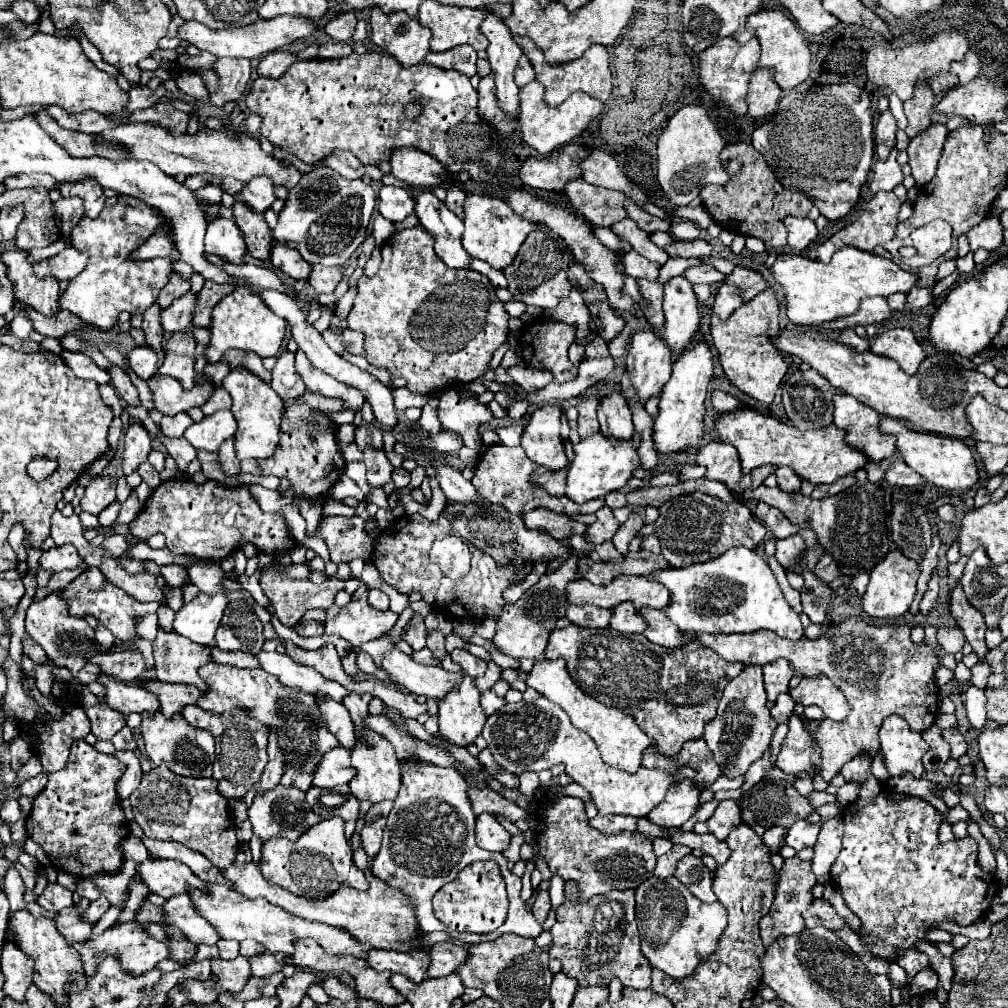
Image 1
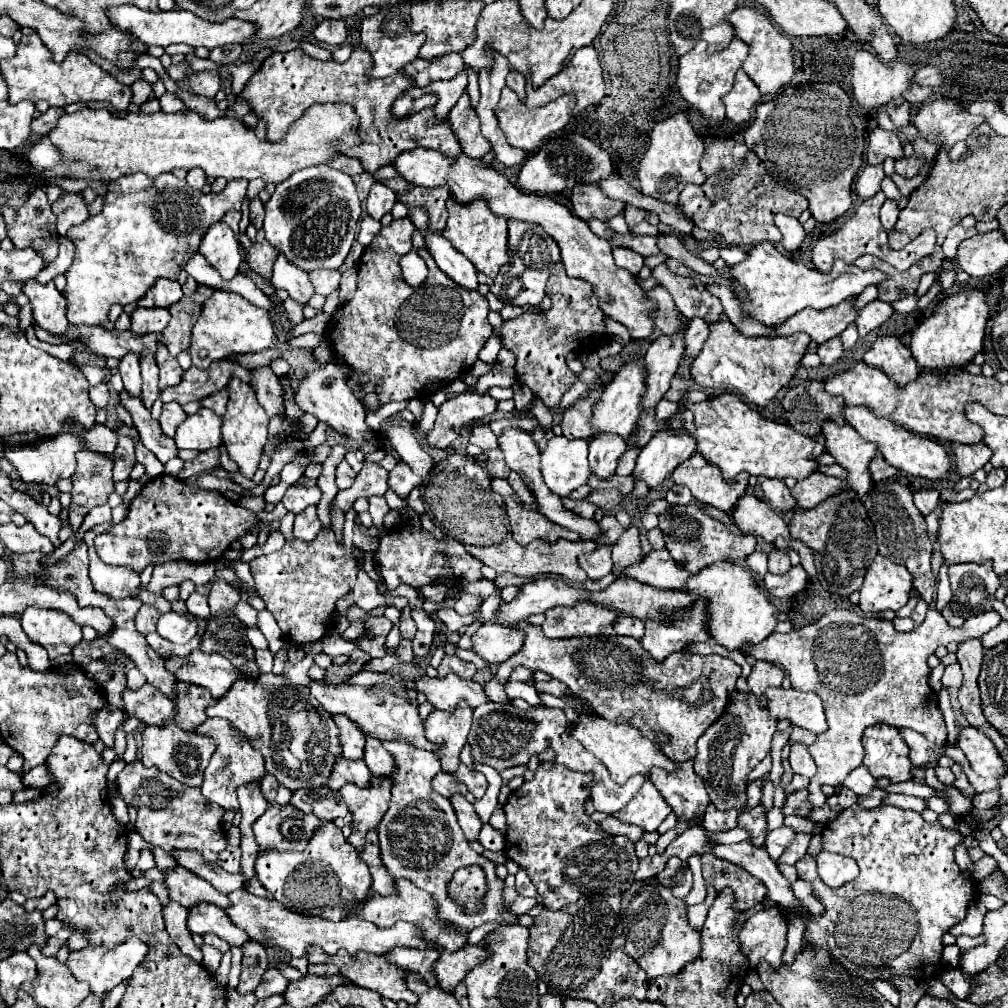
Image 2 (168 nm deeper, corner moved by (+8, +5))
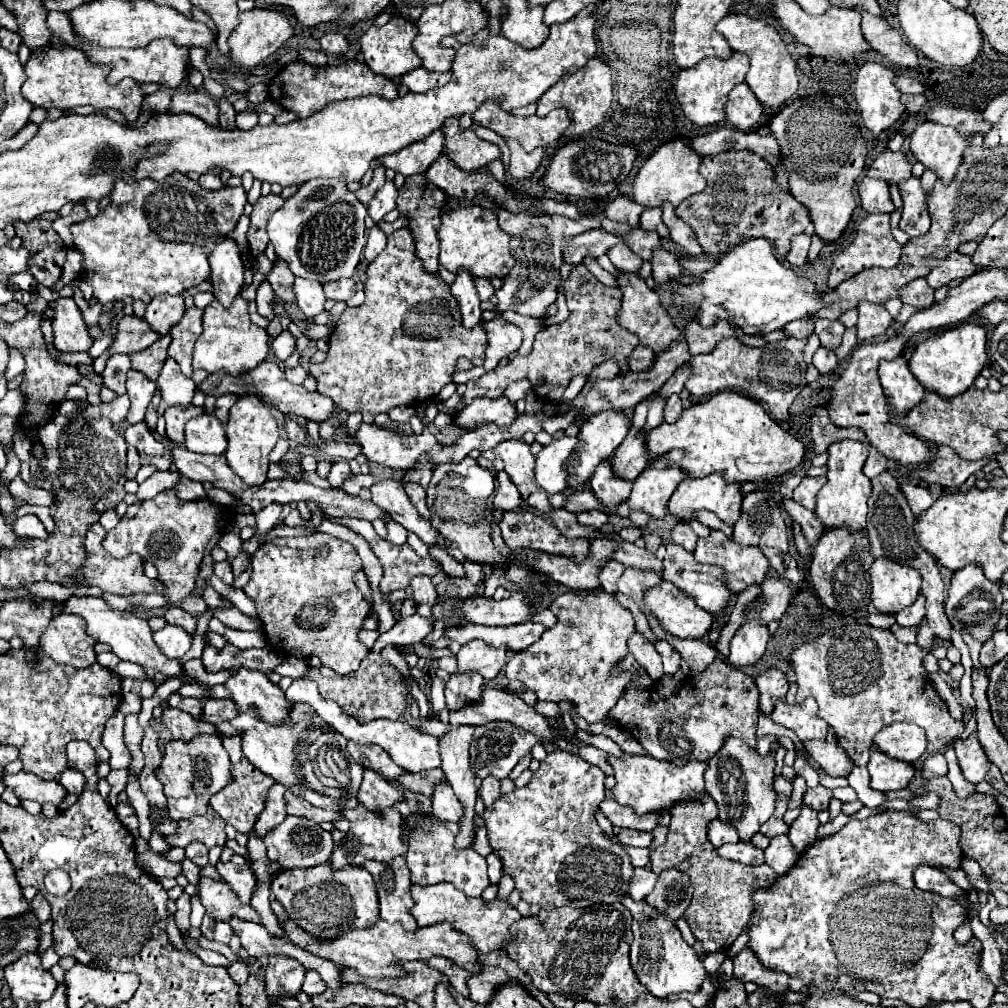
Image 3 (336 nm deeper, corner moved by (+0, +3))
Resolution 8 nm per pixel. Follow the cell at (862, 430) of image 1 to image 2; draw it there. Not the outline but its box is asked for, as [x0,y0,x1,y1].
[822,418,878,496]

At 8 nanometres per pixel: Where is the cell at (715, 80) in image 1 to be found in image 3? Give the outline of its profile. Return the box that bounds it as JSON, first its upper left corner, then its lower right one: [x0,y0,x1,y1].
[674,54,748,126]

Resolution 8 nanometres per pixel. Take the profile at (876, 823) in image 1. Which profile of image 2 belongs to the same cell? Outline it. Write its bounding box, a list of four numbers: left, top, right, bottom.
[796,804,978,982]

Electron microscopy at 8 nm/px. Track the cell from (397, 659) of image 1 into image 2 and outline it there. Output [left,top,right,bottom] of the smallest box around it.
[414,674,488,710]

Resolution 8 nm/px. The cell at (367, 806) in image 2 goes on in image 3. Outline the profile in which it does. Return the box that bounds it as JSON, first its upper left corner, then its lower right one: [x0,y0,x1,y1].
[330,804,408,870]

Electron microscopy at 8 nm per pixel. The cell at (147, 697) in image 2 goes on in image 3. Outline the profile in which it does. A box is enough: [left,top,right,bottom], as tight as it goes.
[162,706,220,742]

